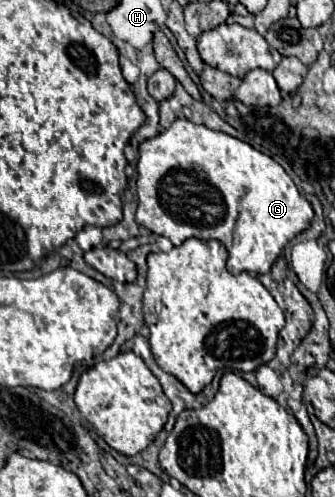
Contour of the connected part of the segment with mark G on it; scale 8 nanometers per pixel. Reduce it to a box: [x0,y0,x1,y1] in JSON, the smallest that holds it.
[137,118,313,274]

